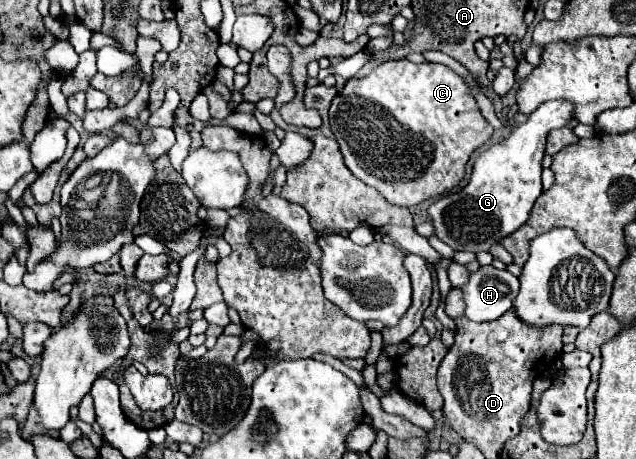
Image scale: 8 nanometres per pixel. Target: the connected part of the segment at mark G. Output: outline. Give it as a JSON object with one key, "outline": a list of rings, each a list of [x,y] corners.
{"outline":[[[545,102],[529,116],[527,122],[519,124],[509,138],[483,150],[473,164],[469,184],[455,194],[441,196],[429,206],[429,218],[435,226],[435,236],[439,236],[453,250],[489,252],[495,242],[523,226],[535,200],[543,192],[541,160],[545,154],[545,138],[551,130],[563,128],[571,120],[573,102]]]}

